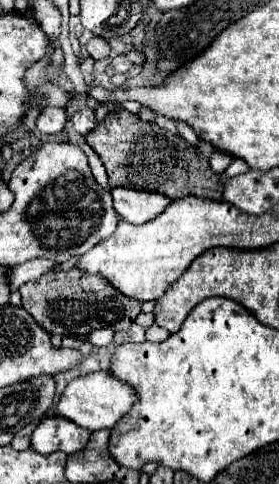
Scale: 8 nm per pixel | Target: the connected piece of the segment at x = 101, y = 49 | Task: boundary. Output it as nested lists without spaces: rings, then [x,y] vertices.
[[[93,37],[89,43],[87,43],[87,53],[95,59],[95,61],[101,61],[101,59],[107,59],[109,57],[109,43],[101,37]]]

